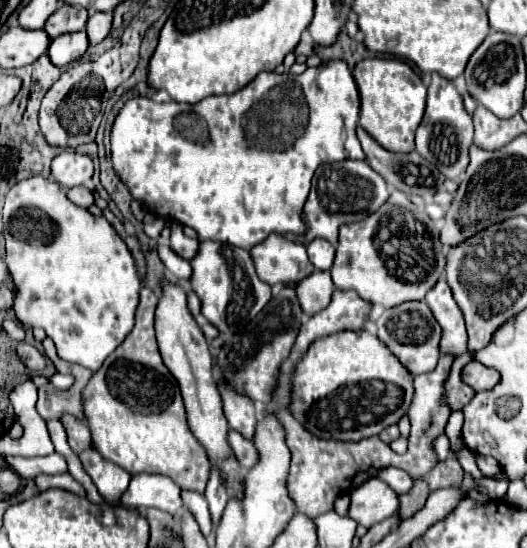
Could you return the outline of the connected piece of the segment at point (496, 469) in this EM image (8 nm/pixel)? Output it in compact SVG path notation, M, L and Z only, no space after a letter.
M478 456L478 468L486 478L494 478L500 474L500 464L492 456Z

